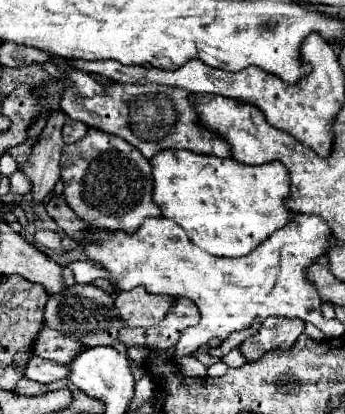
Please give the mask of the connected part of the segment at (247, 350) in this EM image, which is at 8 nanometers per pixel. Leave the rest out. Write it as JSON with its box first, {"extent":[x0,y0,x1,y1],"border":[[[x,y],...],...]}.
{"extent":[240,320,304,362],"border":[[[264,320],[256,334],[240,344],[240,352],[246,362],[256,362],[266,352],[288,350],[304,332],[300,320]]]}

